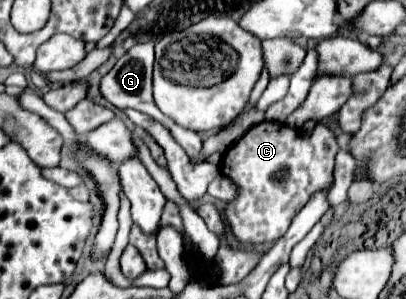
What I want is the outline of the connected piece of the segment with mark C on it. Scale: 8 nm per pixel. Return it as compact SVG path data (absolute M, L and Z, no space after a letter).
M259 122L231 150L223 154L221 174L237 186L235 200L227 202L223 216L233 236L245 246L277 242L295 214L315 192L333 186L333 162L339 150L335 134L321 122L311 134L281 122Z

